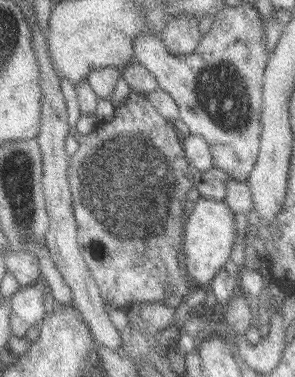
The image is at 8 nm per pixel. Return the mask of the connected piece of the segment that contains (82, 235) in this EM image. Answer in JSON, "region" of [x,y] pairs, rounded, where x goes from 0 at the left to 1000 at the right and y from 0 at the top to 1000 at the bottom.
{"region":[[[437,244],[424,271],[403,284],[390,284],[383,310],[376,318],[353,324],[339,321],[308,353],[295,358],[258,355],[254,374],[261,377],[261,401],[241,411],[224,448],[224,477],[237,496],[241,515],[241,554],[244,570],[258,597],[258,642],[264,645],[264,663],[302,716],[308,740],[329,761],[336,788],[366,804],[376,817],[434,825],[451,814],[475,812],[495,804],[546,801],[553,790],[553,772],[566,769],[573,756],[586,764],[597,782],[617,793],[631,793],[627,777],[634,772],[634,737],[610,700],[610,660],[614,626],[620,618],[620,592],[634,565],[624,565],[627,531],[647,523],[651,512],[651,448],[641,432],[627,424],[624,403],[614,387],[614,361],[590,340],[586,326],[566,324],[525,289],[498,271],[492,249],[468,249],[464,244]]]}

